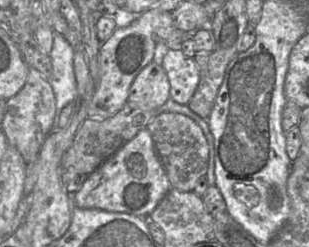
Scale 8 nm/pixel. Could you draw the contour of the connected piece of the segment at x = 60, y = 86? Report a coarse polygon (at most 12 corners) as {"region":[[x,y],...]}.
{"region":[[54,31],[49,82],[56,99],[54,129],[62,109],[77,98],[75,48]]}

